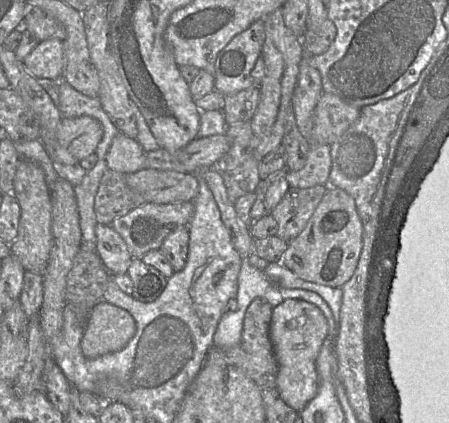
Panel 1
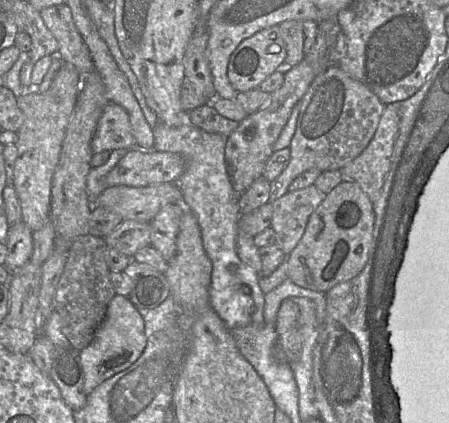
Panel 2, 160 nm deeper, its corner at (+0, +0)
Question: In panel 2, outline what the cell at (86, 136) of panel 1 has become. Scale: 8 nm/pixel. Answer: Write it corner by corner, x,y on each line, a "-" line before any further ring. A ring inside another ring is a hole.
108,103
91,140
92,153
134,148
137,146
127,111
122,106

